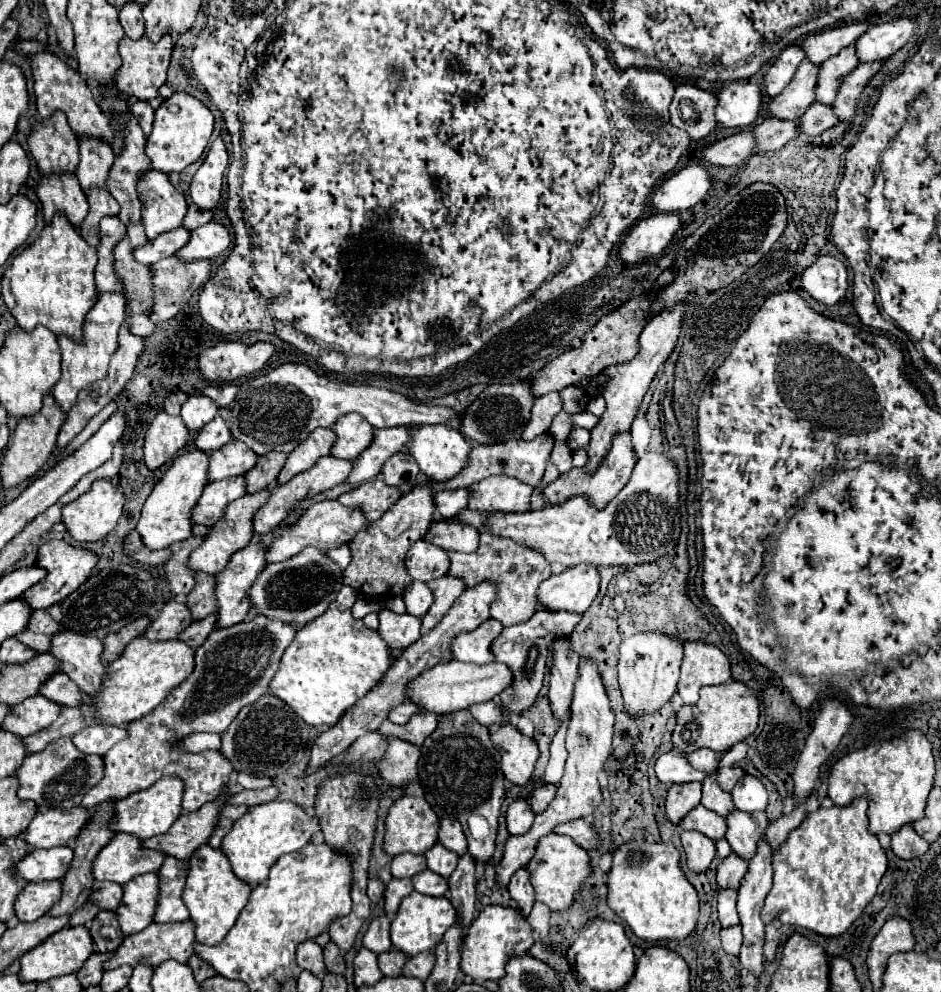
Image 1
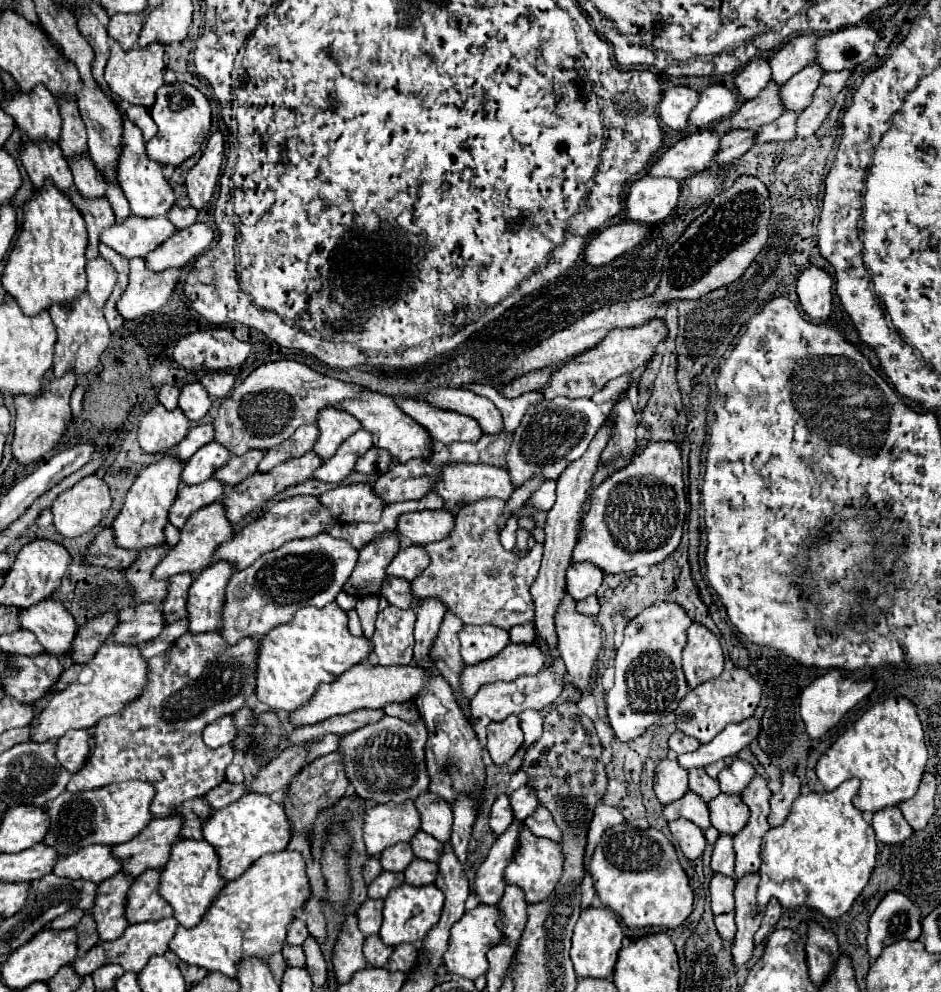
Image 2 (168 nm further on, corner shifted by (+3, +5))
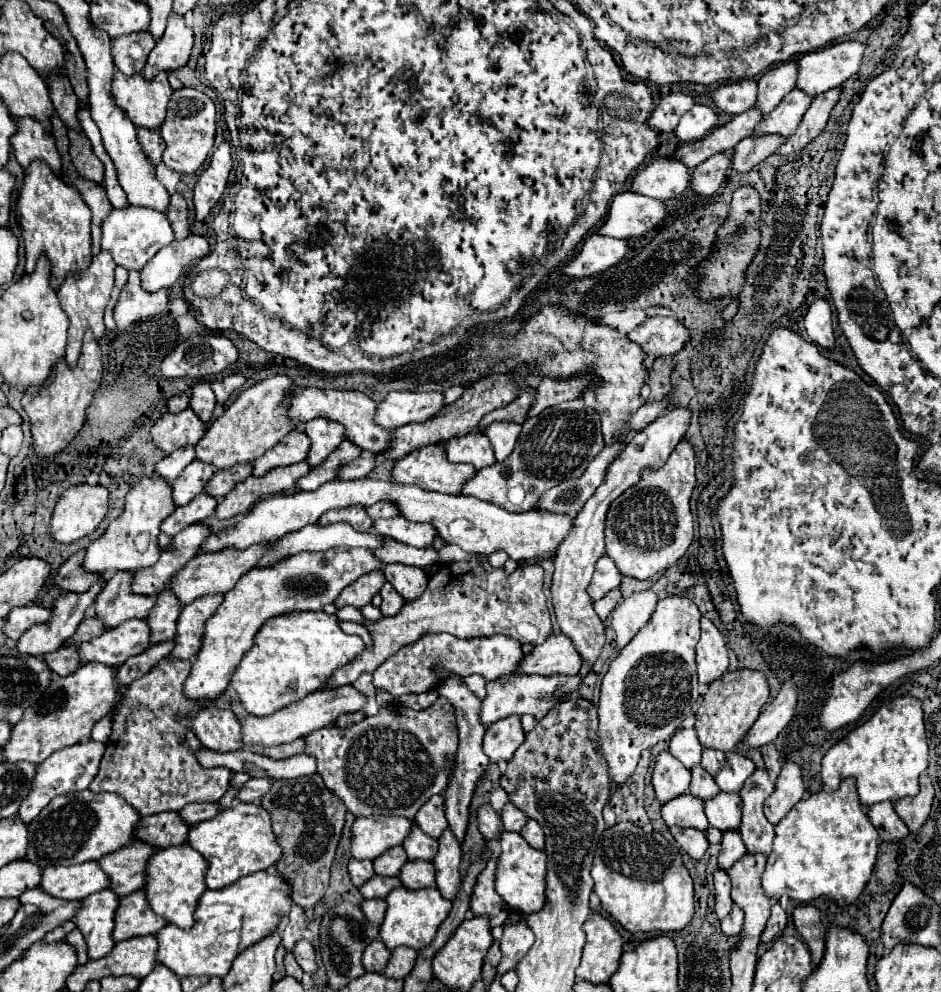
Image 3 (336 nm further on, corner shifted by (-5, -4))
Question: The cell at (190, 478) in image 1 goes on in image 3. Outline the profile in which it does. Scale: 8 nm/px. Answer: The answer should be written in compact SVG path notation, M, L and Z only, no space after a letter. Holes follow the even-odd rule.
M159 477L141 479L127 493L123 513L115 521L111 521L105 533L87 547L83 569L89 573L107 573L107 571L113 573L113 571L139 571L143 567L151 567L153 563L157 563L161 553L161 547L157 545L159 523L173 511L175 505L171 499L171 485Z

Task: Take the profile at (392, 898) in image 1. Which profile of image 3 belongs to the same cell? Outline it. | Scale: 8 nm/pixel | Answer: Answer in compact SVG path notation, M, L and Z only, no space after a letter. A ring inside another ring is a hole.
M373 875L373 879L369 879L367 883L363 883L363 887L359 887L361 895L365 899L385 899L389 895L391 889L399 887L401 881L397 877L379 877L379 875Z

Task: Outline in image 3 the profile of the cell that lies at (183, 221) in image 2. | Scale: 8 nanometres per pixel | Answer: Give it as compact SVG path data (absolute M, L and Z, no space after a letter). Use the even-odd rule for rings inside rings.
M173 193L171 199L169 199L169 207L165 211L171 227L173 227L173 233L175 233L175 239L183 239L189 235L189 223L187 223L187 205L185 205L185 199L183 195L179 193Z

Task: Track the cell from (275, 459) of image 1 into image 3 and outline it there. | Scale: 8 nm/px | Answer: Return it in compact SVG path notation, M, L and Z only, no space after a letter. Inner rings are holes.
M251 463L235 465L235 467L229 467L229 469L221 469L211 477L211 481L205 487L205 493L215 497L215 499L221 499L235 487L237 481L243 481L249 475L251 475Z

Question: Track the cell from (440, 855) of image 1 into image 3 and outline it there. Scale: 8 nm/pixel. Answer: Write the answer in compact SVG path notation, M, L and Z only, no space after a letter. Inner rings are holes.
M413 825L407 839L403 841L403 849L411 861L413 859L431 861L437 851L437 841L433 837L429 837L427 833L423 833L417 825Z

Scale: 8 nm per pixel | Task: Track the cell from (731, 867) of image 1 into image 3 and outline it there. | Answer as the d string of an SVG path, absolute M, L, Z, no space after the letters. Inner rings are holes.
M739 829L737 831L725 831L721 839L721 853L719 853L719 867L729 869L735 861L739 861L747 853L743 847L743 839L739 839Z

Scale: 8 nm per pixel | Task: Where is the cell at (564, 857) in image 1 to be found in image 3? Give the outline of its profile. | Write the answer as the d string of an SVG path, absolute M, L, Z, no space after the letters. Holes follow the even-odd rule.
M505 831L499 837L499 845L501 845L501 853L495 869L497 895L503 897L511 909L523 915L539 911L545 905L545 871L547 871L545 851L527 845L527 841L519 833L505 833Z

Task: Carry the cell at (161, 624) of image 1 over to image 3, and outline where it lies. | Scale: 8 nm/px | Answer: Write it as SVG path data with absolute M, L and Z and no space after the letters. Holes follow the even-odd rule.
M129 619L115 629L103 631L95 639L79 645L79 659L95 661L109 667L123 665L129 657L143 653L149 647L149 625L145 619Z

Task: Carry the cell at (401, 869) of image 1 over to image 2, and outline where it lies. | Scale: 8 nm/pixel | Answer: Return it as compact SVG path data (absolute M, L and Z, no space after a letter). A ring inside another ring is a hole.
M401 842L381 852L381 866L383 870L389 870L389 872L403 872L411 864L413 858L415 856L413 856L411 846L407 842Z

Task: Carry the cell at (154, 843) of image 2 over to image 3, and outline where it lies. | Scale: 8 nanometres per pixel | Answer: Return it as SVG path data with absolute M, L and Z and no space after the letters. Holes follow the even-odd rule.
M135 841L135 843L127 843L127 847L121 847L119 851L113 851L111 855L105 855L103 859L99 859L97 861L99 867L103 867L103 871L107 871L109 889L119 897L143 889L145 865L153 851L155 851L155 847L151 847L149 843Z

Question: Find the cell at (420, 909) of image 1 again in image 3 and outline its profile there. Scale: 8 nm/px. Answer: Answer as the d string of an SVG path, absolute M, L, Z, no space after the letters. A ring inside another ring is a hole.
M397 887L395 891L391 891L391 895L387 895L385 901L387 901L387 911L379 927L379 935L381 935L381 941L387 945L387 949L391 951L401 945L417 949L417 951L427 947L427 943L431 943L431 939L435 937L437 927L451 911L451 901L443 899L443 895L439 895L435 887L425 887L417 891Z

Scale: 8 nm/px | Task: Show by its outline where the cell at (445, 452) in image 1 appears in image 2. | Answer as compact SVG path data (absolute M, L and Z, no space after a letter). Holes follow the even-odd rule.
M365 390L361 398L357 400L345 400L341 404L343 410L347 410L349 414L353 414L361 426L365 430L369 430L373 434L373 442L379 448L385 448L391 452L391 456L397 462L409 462L413 458L425 458L433 452L433 440L431 434L427 434L427 430L423 430L423 426L419 426L413 418L409 418L389 396L379 394L379 392L371 392Z

